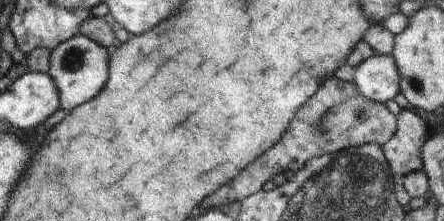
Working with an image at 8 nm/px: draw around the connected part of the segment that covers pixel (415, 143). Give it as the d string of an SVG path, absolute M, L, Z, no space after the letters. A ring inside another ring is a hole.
M413 109L401 110L396 117L398 131L389 143L382 145L381 148L385 151L392 173L398 180L406 173L422 169L422 149L423 141L427 137L427 127L425 120Z

